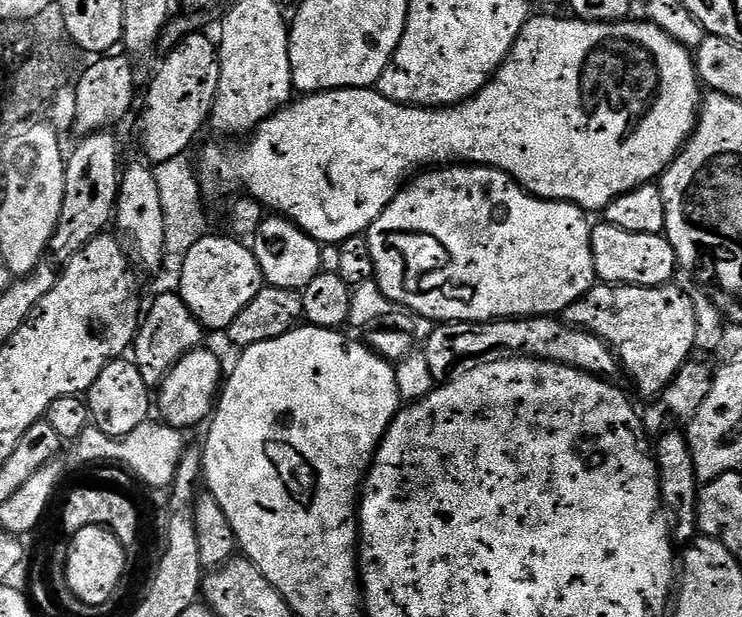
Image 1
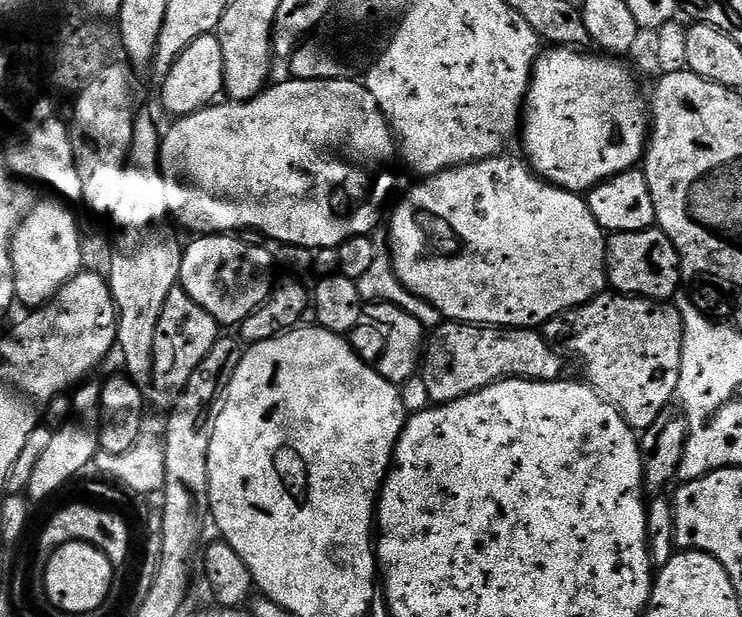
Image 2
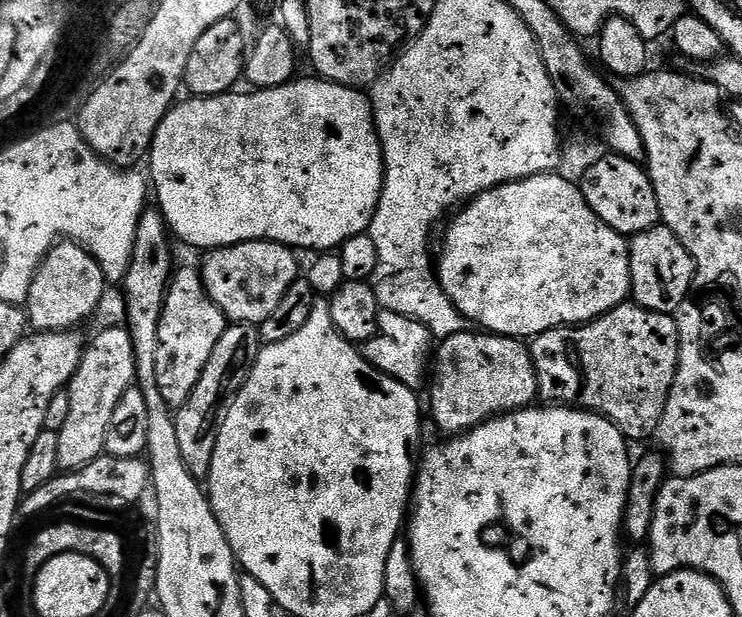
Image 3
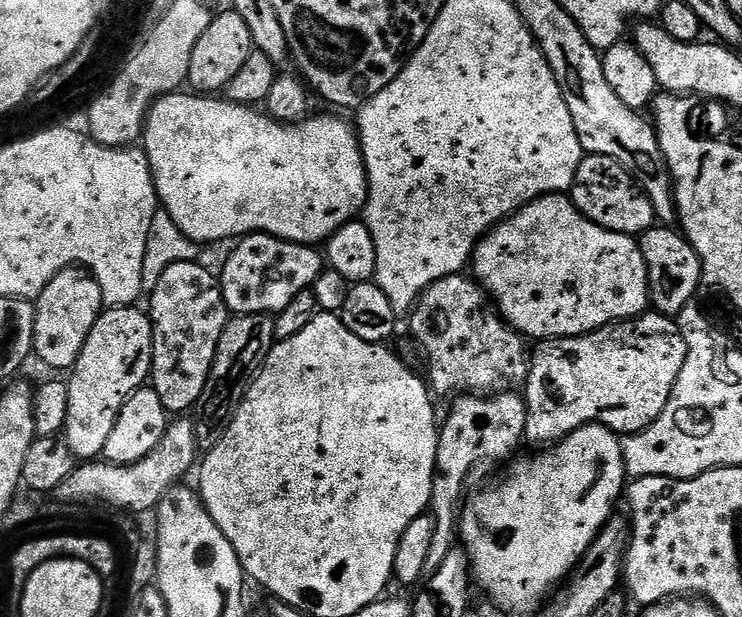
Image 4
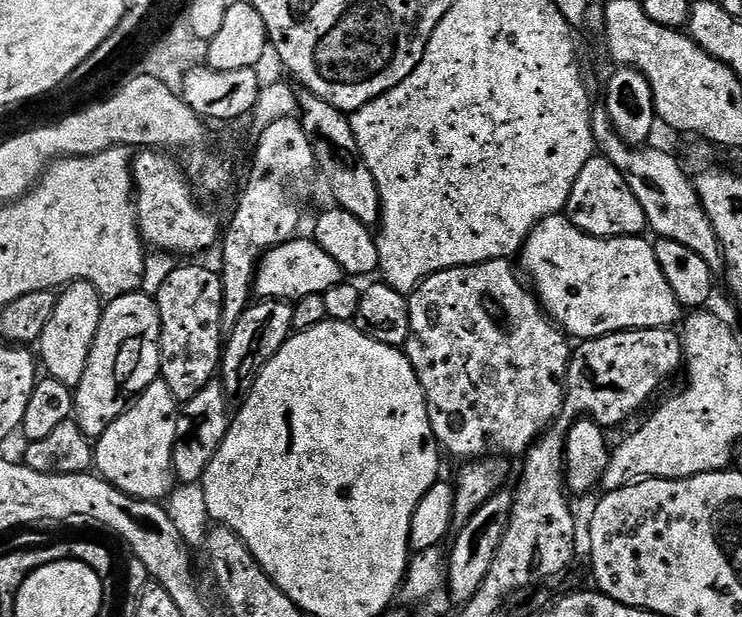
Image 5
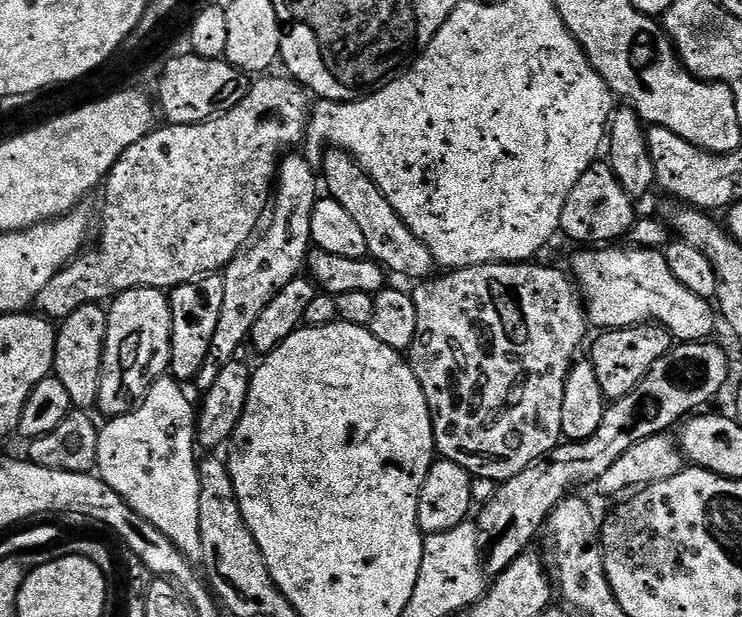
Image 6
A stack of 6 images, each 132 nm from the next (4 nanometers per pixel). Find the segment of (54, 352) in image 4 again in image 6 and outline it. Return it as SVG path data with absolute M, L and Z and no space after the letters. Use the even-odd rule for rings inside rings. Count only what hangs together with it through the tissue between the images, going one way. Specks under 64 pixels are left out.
M84 304L59 321L56 333L56 353L52 363L54 375L70 394L73 409L96 408L104 339L108 329L108 312L100 304Z

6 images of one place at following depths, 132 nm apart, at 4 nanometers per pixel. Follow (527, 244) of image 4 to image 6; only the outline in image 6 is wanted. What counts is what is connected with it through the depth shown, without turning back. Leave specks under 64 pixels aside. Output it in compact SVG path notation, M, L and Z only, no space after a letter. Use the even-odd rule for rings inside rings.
M633 247L632 276L628 276L623 254L612 251L616 250L593 251L596 253L589 260L576 260L571 268L586 305L586 315L595 327L597 324L600 330L615 330L655 322L679 343L703 343L711 337L716 320L718 324L713 303L691 293L670 274L663 251Z

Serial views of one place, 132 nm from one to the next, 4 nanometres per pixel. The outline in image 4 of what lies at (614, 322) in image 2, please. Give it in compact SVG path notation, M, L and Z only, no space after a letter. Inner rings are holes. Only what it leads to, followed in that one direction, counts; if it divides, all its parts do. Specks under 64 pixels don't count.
M652 310L643 316L637 316L634 320L621 320L609 324L606 328L600 328L597 332L588 332L585 336L566 336L559 340L546 340L539 345L537 352L533 351L528 365L528 378L522 385L522 395L525 404L528 405L528 417L526 418L526 430L524 440L532 444L544 444L552 446L569 436L574 430L578 430L583 424L601 424L603 428L609 428L617 434L631 434L641 432L648 428L666 410L666 402L674 390L674 382L682 370L682 362L686 362L686 342L680 332L680 325L673 317L662 316L659 312Z

